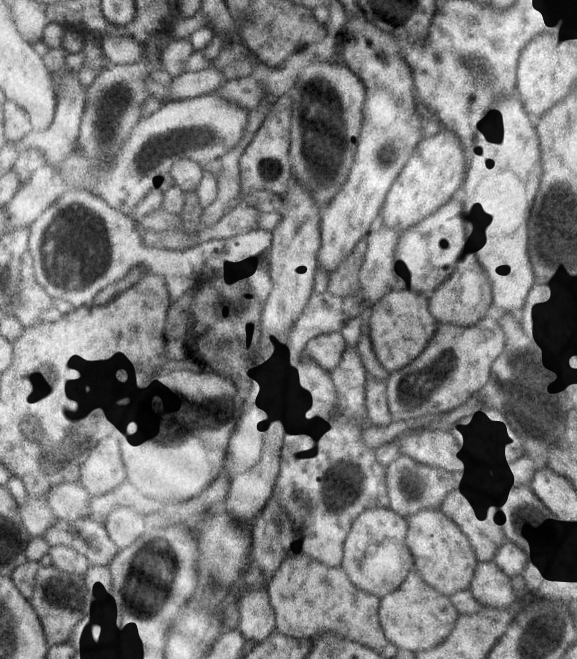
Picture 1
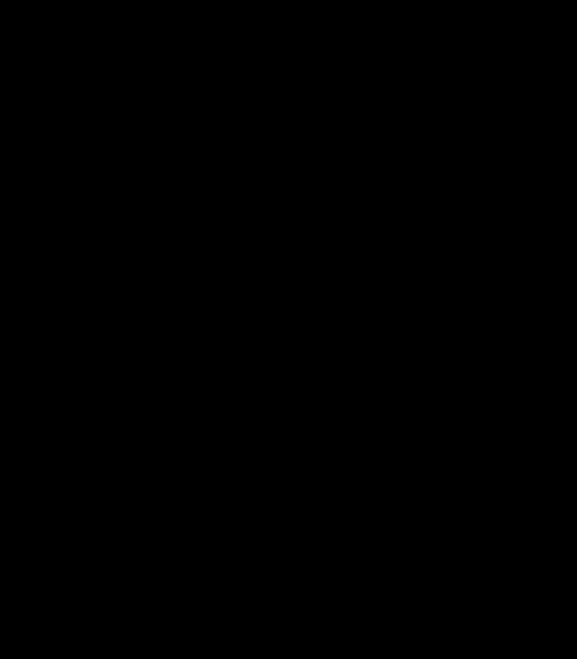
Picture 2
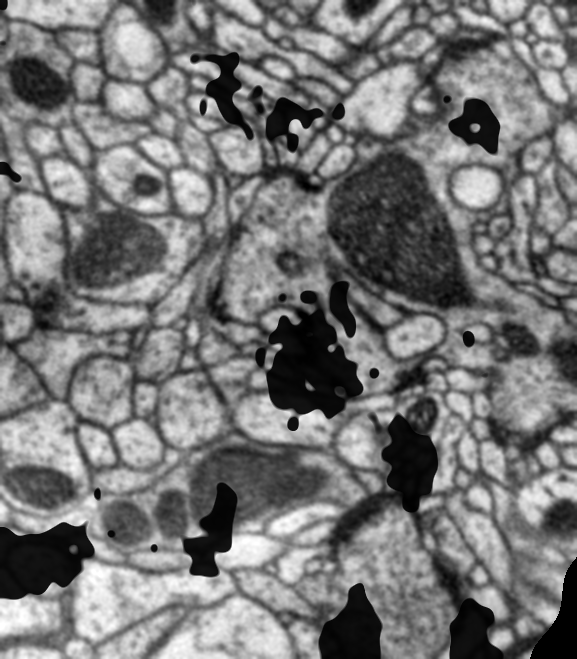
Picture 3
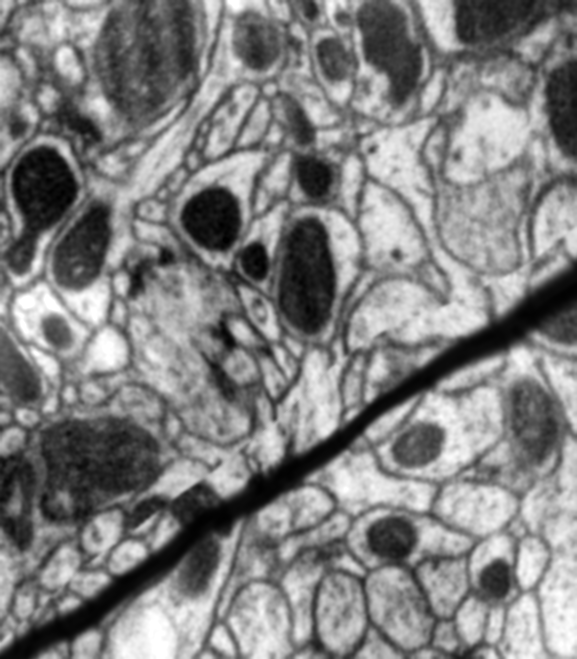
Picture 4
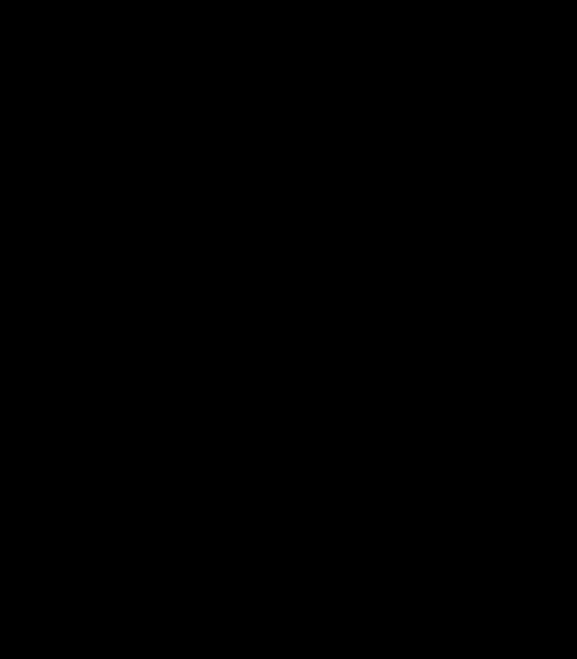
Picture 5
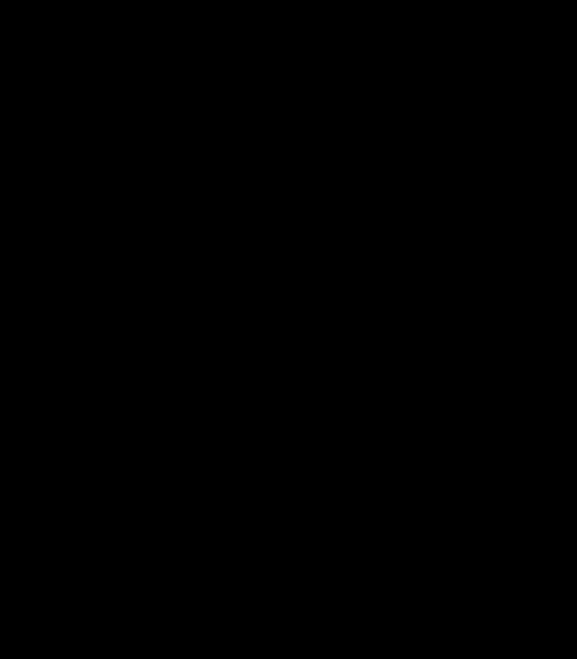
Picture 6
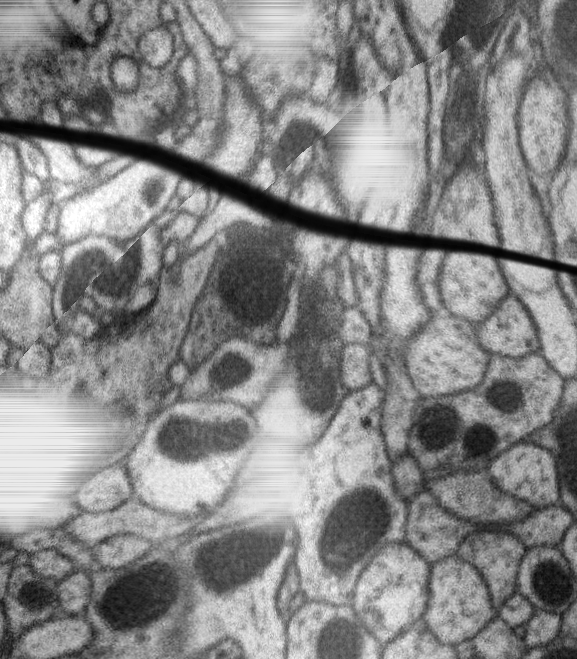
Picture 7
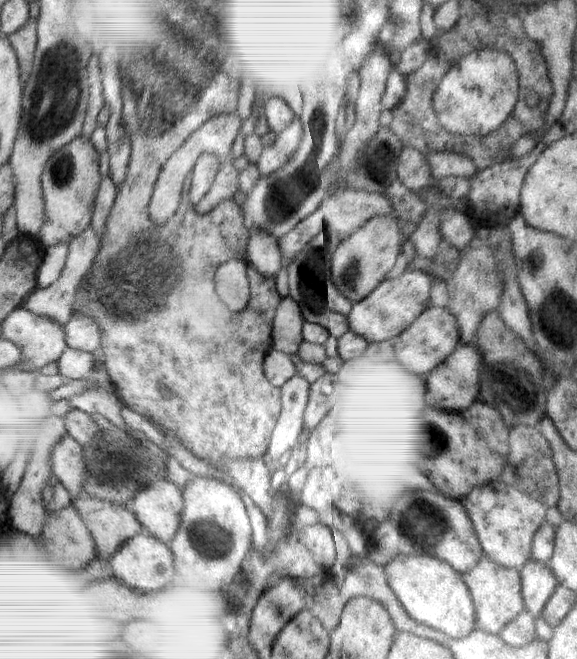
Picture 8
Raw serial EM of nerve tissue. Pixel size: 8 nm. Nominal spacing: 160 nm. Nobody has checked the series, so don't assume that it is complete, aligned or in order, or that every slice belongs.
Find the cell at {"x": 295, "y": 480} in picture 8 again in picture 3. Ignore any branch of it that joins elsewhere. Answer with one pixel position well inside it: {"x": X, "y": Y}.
{"x": 158, "y": 355}

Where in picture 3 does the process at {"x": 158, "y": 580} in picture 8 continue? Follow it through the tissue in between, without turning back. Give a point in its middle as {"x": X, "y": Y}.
{"x": 161, "y": 150}

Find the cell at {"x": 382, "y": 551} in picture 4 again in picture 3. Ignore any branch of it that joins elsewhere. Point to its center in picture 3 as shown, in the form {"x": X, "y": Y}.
{"x": 8, "y": 387}

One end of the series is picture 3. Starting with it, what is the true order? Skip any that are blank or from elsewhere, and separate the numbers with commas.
3, 8, 4, 1, 7

